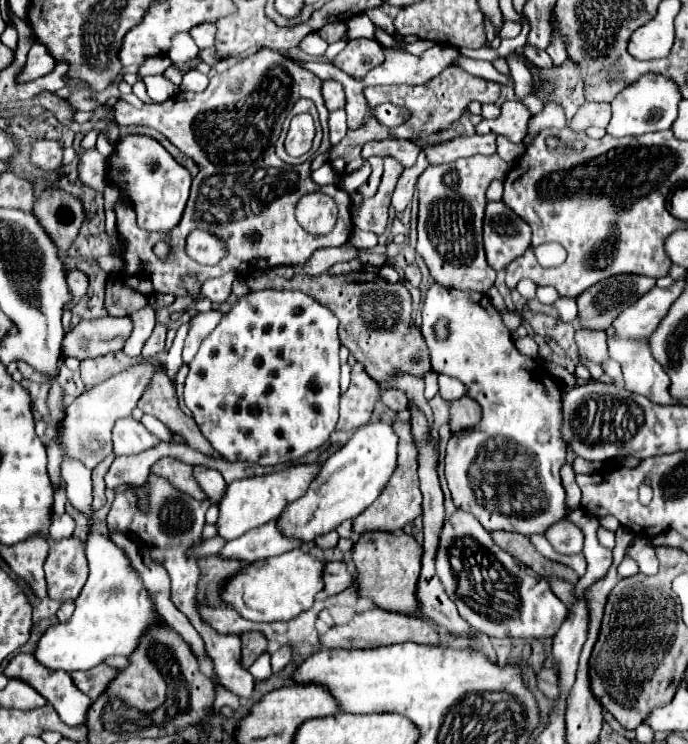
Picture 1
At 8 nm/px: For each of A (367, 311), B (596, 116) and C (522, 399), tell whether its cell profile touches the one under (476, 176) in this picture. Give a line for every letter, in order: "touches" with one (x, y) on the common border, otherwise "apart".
A: apart
B: apart
C: touches (459, 288)

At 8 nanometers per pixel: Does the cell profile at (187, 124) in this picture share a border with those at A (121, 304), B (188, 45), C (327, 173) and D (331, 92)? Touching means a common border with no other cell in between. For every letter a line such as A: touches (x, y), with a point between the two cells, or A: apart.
A: touches (131, 288)
B: apart
C: touches (319, 184)
D: touches (323, 98)

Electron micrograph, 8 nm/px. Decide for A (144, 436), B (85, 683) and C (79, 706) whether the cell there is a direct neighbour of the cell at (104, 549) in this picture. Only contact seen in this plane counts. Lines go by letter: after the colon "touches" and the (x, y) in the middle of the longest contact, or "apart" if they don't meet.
A: apart
B: touches (86, 669)
C: touches (48, 668)

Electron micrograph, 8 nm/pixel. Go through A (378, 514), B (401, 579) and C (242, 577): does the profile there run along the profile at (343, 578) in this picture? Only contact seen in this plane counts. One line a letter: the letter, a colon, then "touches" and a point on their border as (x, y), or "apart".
A: apart
B: touches (354, 574)
C: touches (321, 578)

